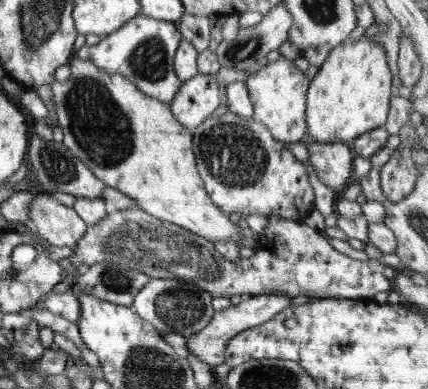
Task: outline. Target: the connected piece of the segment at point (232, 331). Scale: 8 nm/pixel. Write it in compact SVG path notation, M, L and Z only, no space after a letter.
M283 293L252 295L245 297L237 305L230 305L226 309L214 311L213 318L207 326L204 326L199 332L194 332L187 337L189 348L204 363L214 366L223 364L225 362L224 348L232 336L239 334L242 330L259 326L261 323L272 319L284 308L290 306L291 299L289 295L284 295Z

